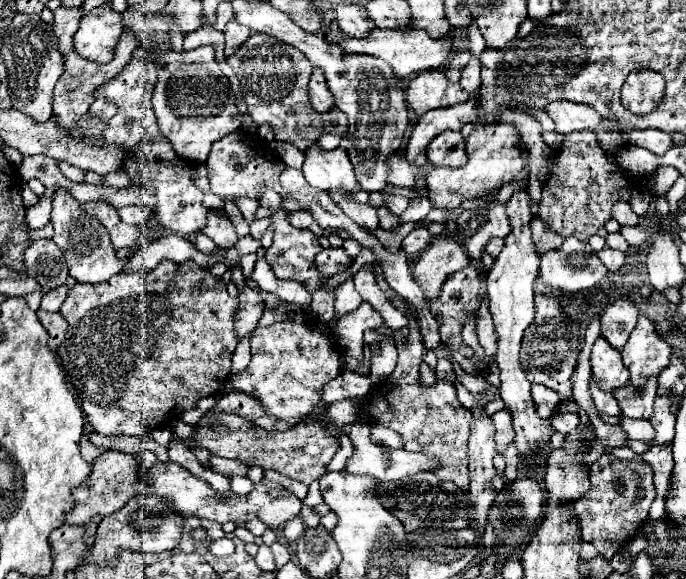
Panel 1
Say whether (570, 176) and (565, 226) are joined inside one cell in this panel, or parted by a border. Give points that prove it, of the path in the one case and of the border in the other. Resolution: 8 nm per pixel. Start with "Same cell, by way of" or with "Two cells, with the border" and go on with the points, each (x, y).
Same cell, by way of (582, 195)

